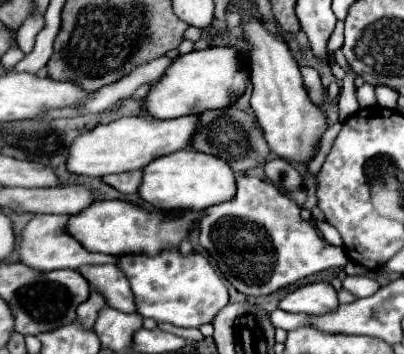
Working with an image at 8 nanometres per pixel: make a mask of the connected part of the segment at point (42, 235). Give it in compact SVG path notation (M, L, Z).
M37 214L33 216L31 222L21 232L19 238L19 262L27 264L29 268L35 268L39 272L51 272L51 270L61 270L61 268L71 268L77 270L83 264L115 264L117 256L107 256L107 254L97 254L97 252L87 252L73 236L67 234L65 224L69 216L51 216L51 214Z

